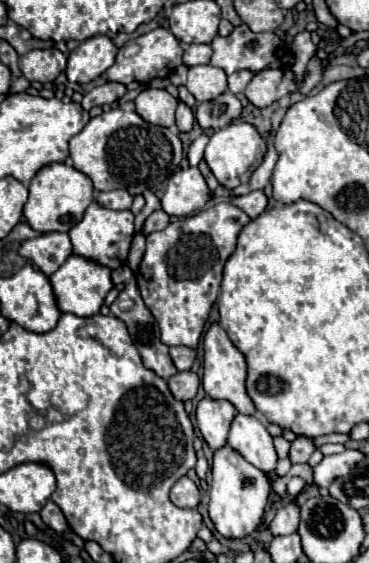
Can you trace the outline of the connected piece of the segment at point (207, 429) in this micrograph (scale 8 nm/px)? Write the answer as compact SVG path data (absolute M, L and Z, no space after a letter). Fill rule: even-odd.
M211 397L199 401L197 425L211 451L217 451L227 445L227 435L235 415L237 411L229 401L213 401Z

